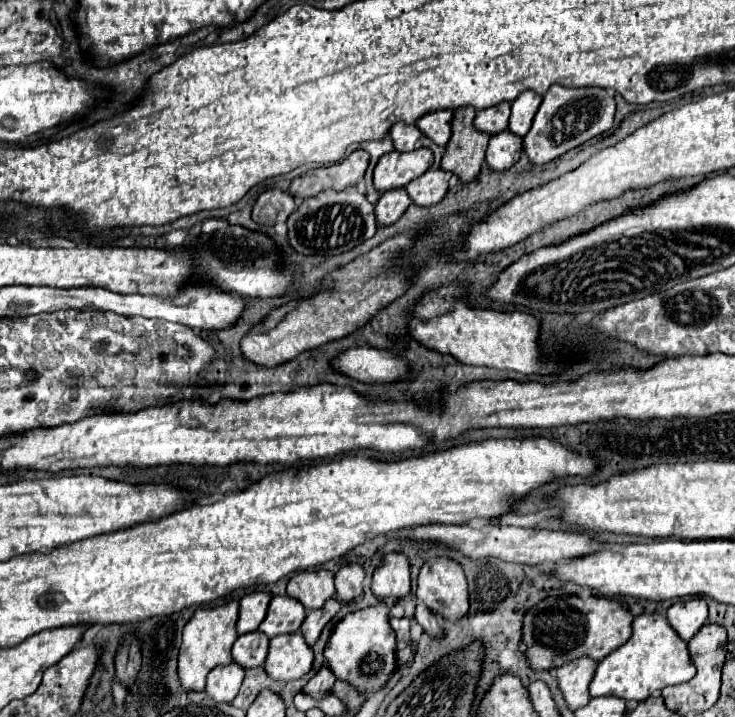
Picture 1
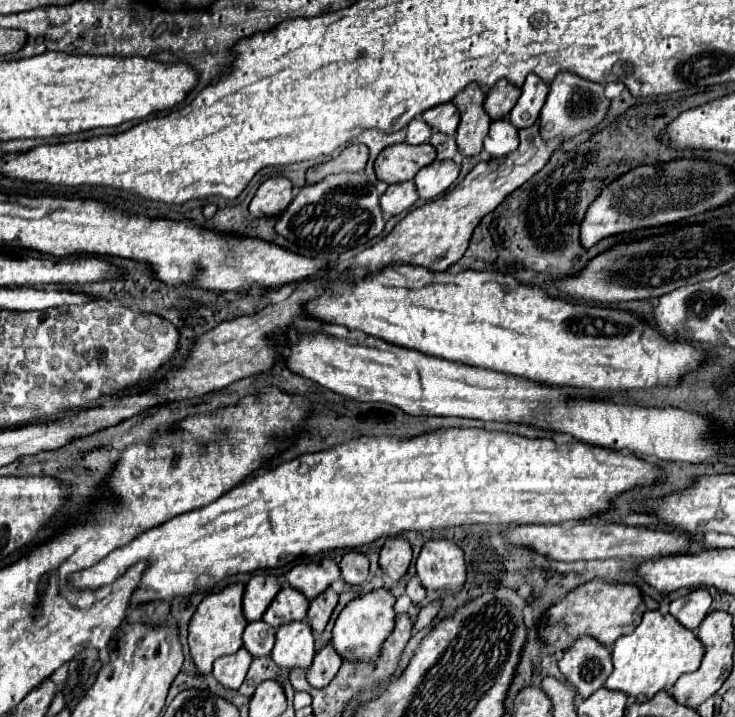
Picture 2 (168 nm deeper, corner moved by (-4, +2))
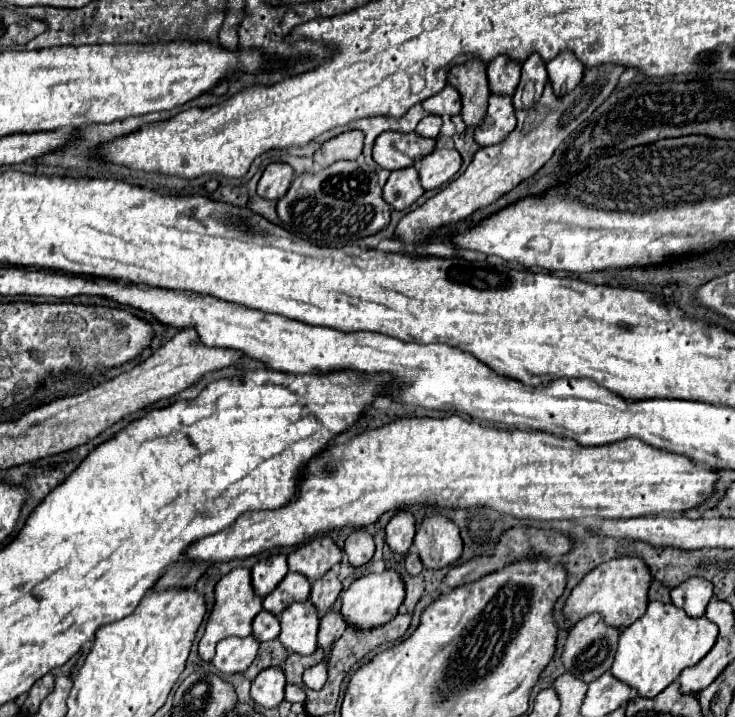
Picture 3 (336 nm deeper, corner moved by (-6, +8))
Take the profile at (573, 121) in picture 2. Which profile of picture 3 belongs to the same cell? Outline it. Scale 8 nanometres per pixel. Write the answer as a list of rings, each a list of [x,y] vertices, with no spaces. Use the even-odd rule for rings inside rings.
[[[564,50],[546,64],[546,70],[556,96],[564,96],[572,88],[576,88],[576,82],[580,82],[584,64],[574,56],[574,52]]]

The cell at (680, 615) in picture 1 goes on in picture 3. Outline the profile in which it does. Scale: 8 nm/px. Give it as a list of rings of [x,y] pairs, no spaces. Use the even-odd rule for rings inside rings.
[[[688,578],[672,590],[672,604],[682,608],[688,616],[704,616],[712,598],[712,582],[704,578]]]

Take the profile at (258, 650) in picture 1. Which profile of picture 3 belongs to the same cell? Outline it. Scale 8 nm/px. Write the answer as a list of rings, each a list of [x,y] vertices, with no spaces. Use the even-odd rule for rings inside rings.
[[[262,610],[256,618],[254,618],[254,636],[260,642],[266,640],[274,640],[280,634],[280,620],[276,614]]]

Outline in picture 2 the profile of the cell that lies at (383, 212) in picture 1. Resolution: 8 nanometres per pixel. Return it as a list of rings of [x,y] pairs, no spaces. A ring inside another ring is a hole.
[[[408,180],[408,182],[388,186],[388,190],[380,196],[380,208],[384,214],[394,216],[408,210],[416,200],[418,200],[416,186],[412,180]]]

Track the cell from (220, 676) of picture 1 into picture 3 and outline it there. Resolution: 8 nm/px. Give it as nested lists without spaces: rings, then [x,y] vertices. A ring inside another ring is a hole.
[[[254,636],[248,638],[226,638],[216,646],[216,656],[212,664],[222,674],[236,674],[244,672],[258,654],[260,642]]]

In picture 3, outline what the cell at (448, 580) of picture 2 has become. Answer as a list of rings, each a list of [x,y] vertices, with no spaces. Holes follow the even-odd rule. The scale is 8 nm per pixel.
[[[442,514],[422,520],[414,544],[426,568],[438,570],[456,562],[462,554],[462,538],[458,526]]]

